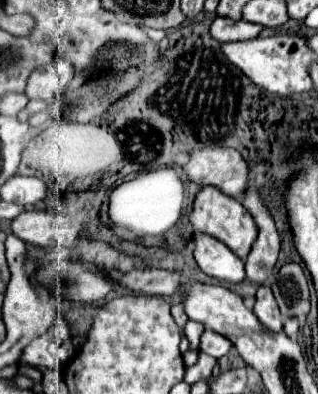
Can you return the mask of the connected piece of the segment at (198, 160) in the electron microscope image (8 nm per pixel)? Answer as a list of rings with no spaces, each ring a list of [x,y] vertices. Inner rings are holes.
[[[204,147],[192,151],[182,169],[190,181],[198,185],[214,185],[236,199],[240,199],[250,179],[248,163],[232,147]]]

